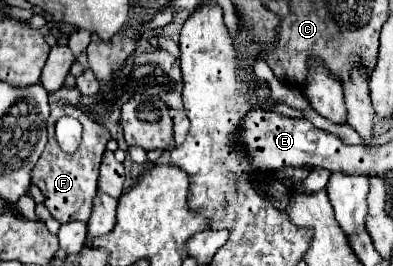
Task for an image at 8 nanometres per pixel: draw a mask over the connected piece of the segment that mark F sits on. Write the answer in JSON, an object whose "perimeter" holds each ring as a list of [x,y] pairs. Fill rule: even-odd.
{"perimeter":[[[60,88],[56,94],[50,94],[52,112],[50,112],[50,120],[48,120],[48,144],[46,144],[46,150],[40,156],[38,164],[32,170],[32,184],[36,184],[42,190],[44,206],[50,210],[50,214],[60,224],[68,224],[68,222],[74,222],[74,220],[88,222],[88,218],[92,214],[92,198],[98,192],[98,166],[102,162],[102,154],[104,154],[106,142],[110,138],[110,132],[102,124],[88,118],[88,114],[84,114],[74,100],[80,100],[80,92],[76,88],[72,88],[72,90]],[[60,100],[66,100],[68,106],[60,106]],[[64,114],[78,118],[82,122],[82,126],[84,126],[82,146],[74,154],[62,152],[58,148],[58,142],[54,140],[52,118],[60,118]]]}

